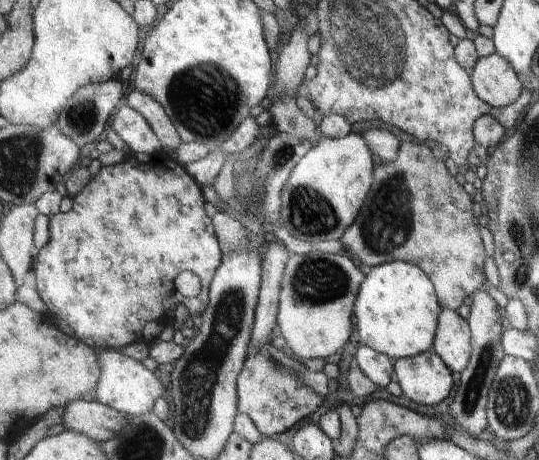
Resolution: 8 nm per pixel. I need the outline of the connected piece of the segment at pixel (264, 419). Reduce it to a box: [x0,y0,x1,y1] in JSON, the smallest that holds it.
[238,353,325,437]

